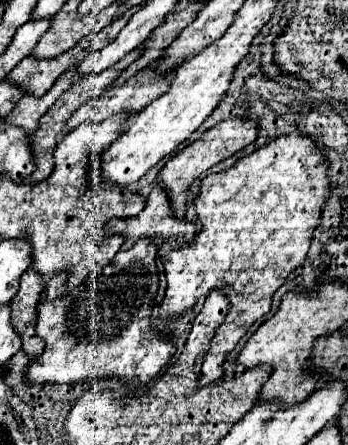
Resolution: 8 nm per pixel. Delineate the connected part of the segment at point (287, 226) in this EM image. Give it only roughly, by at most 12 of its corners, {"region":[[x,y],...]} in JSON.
{"region":[[300,131],[202,181],[160,317],[222,289],[200,385],[304,263],[328,199]]}

